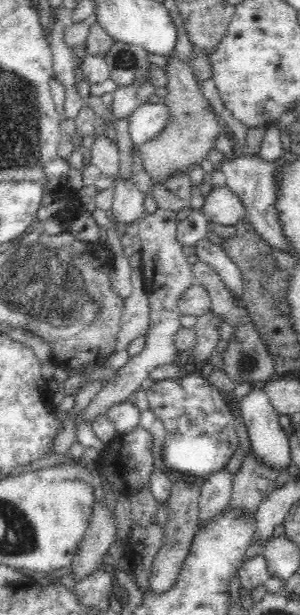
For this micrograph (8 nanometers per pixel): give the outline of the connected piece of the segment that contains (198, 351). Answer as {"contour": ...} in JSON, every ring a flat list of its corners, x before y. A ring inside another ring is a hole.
{"contour":[[213,312,200,316,193,329,197,333,197,345,193,349,193,357,196,360,204,361,214,353,218,342,222,339,219,334,219,327,223,325,224,319]]}

